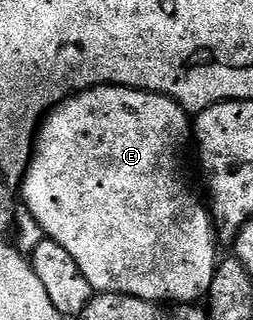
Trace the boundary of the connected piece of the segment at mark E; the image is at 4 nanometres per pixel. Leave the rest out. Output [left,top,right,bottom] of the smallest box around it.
[21,84,217,304]

